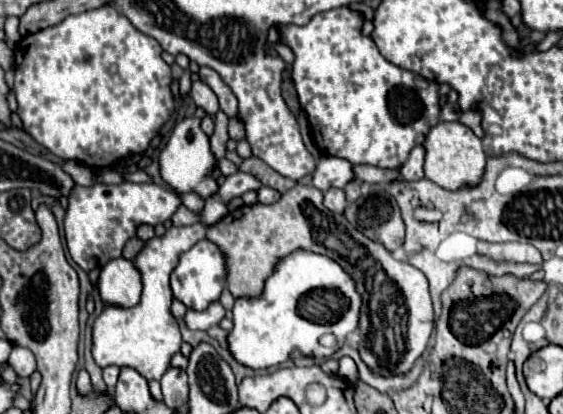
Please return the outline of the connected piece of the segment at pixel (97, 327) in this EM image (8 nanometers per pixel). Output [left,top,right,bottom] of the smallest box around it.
[93,222,205,380]

